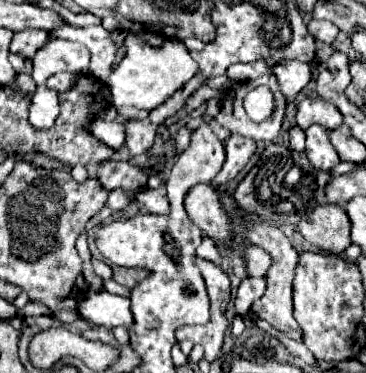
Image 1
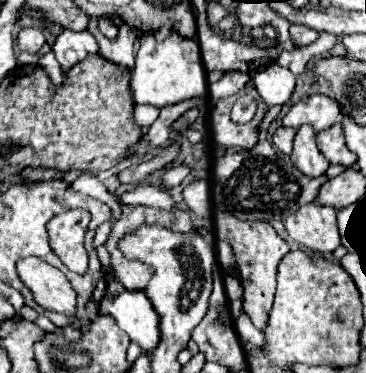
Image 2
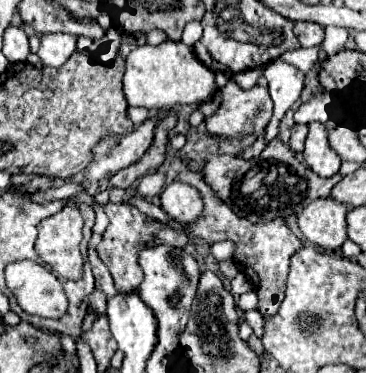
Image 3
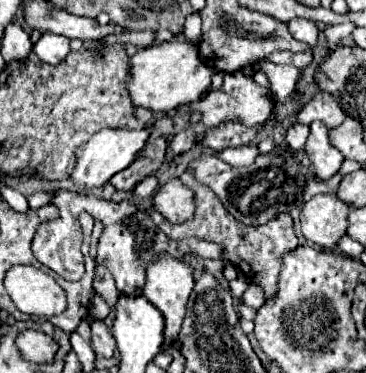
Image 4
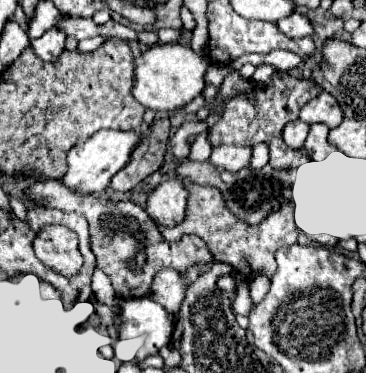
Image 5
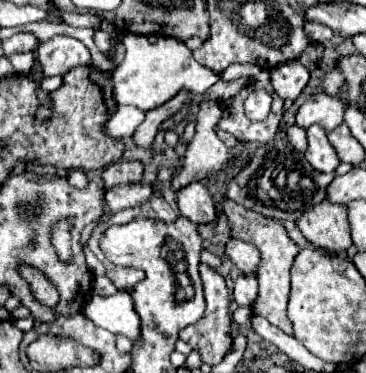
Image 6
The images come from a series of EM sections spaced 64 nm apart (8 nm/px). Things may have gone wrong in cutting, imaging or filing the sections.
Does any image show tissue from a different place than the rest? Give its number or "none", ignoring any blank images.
none

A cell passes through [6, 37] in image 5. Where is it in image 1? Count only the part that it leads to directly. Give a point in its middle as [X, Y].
[26, 43]

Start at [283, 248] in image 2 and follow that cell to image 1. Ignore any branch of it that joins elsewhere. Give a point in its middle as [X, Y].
[276, 307]

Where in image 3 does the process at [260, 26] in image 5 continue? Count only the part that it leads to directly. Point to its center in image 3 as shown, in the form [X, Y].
[234, 13]

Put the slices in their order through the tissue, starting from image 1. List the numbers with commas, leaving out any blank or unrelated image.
1, 6, 2, 3, 4, 5

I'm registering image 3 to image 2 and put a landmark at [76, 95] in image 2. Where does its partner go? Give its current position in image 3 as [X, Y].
[65, 97]

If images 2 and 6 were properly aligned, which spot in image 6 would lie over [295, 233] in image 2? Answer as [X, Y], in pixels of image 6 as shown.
[307, 231]

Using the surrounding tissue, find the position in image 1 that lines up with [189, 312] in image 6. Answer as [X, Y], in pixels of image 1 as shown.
[189, 312]

